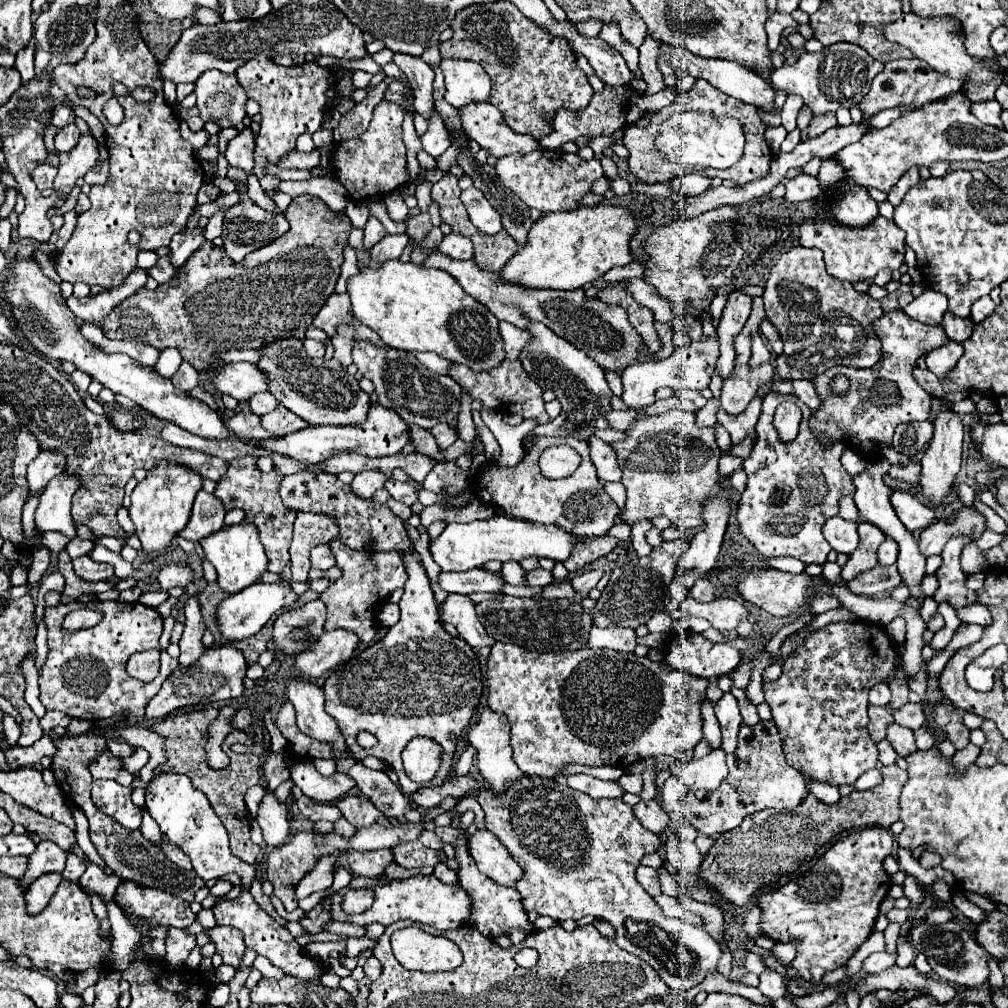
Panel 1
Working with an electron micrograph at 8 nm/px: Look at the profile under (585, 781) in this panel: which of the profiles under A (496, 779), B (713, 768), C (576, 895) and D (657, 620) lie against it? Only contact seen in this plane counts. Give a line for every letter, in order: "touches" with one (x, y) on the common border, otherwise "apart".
A: apart
B: apart
C: touches (588, 794)
D: apart

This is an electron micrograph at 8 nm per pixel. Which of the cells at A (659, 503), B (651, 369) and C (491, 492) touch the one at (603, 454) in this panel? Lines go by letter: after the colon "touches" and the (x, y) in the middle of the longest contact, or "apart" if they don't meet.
A: touches (617, 461)
B: apart
C: touches (593, 463)

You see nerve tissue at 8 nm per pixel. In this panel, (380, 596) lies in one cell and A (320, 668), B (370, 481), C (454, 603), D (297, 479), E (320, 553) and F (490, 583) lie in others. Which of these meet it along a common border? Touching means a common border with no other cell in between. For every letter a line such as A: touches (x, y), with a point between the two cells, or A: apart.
A: touches (346, 631)
B: apart
C: apart
D: touches (349, 546)
E: touches (332, 553)
F: apart

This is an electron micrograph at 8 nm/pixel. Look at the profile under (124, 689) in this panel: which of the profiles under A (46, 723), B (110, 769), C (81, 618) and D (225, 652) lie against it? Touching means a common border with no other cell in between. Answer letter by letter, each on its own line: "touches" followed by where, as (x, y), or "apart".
A: touches (61, 712)
B: apart
C: touches (82, 628)
D: touches (157, 693)

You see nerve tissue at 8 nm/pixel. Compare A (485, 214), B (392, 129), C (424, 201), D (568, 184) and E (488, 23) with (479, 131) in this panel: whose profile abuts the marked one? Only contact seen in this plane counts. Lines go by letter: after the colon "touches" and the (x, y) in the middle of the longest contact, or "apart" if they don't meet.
A: apart
B: apart
C: apart
D: touches (520, 155)
E: touches (510, 126)

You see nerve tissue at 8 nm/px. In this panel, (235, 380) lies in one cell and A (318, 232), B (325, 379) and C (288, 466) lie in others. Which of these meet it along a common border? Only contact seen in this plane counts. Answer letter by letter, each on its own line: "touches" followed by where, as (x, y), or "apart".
A: touches (215, 371)
B: touches (266, 374)
C: apart

